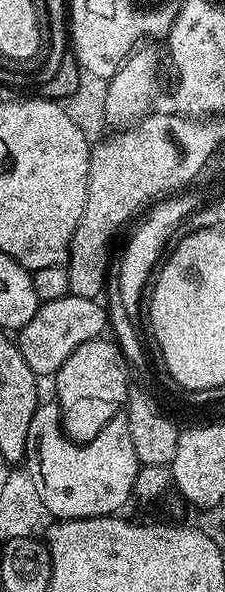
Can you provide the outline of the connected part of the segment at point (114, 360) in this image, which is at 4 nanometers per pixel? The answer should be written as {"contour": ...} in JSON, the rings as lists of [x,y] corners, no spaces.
{"contour":[[[106,336],[88,340],[88,344],[80,344],[80,348],[76,348],[76,352],[64,360],[56,381],[58,402],[62,405],[60,421],[67,438],[74,442],[92,440],[106,427],[108,420],[112,420],[112,416],[120,413],[120,407],[128,397],[126,370],[128,366],[122,351]]]}

